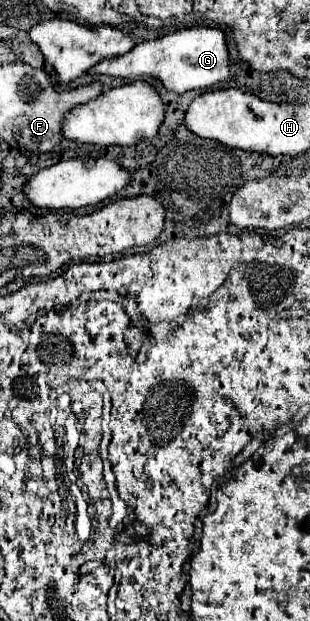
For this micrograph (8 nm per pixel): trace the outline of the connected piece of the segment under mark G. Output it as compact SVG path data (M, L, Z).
M195 26L195 28L185 28L185 30L165 34L163 38L157 40L141 42L123 56L97 62L97 66L93 66L89 74L109 74L109 76L129 78L129 80L133 80L135 76L155 76L165 84L167 90L173 90L177 94L189 90L201 90L201 88L205 90L215 86L217 82L229 80L231 76L229 46L227 46L225 32L221 28Z

